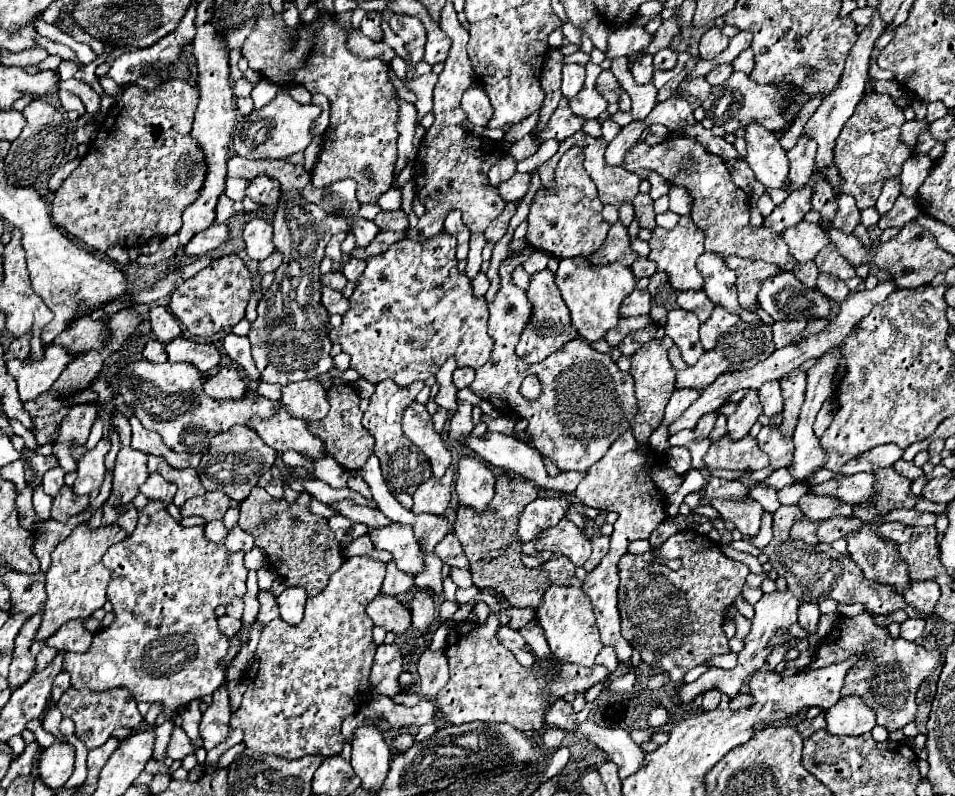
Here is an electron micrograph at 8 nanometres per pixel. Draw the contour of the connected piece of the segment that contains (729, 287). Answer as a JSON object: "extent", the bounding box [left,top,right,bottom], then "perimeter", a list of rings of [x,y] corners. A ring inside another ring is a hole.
{"extent":[698,253,738,313],"perimeter":[[[704,253],[698,257],[698,271],[704,277],[704,291],[714,305],[722,305],[728,311],[736,313],[738,297],[736,297],[736,275],[724,263],[724,259],[716,253]]]}

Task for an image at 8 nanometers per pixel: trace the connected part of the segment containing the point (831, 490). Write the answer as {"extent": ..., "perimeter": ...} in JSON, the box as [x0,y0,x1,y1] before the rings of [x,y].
{"extent":[810,473,874,503],"perimeter":[[[856,473],[844,479],[832,479],[822,485],[812,485],[810,493],[814,495],[832,495],[844,503],[862,503],[874,495],[874,475],[870,473]]]}

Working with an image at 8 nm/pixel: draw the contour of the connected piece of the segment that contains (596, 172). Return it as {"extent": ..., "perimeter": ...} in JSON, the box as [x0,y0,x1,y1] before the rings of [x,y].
{"extent":[560,133,640,205],"perimeter":[[[576,133],[560,143],[560,151],[566,151],[568,147],[578,145],[582,147],[586,161],[584,167],[592,181],[598,187],[600,201],[606,205],[622,205],[624,201],[632,201],[640,187],[640,177],[626,171],[624,167],[612,167],[604,161],[604,151],[608,143],[604,139],[594,139],[586,133]]]}

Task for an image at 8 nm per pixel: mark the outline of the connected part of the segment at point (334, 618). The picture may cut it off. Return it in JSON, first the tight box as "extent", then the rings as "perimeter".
{"extent":[230,557,386,759],"perimeter":[[[350,557],[330,577],[328,587],[306,601],[306,613],[302,623],[288,625],[282,619],[274,619],[264,627],[262,641],[258,643],[254,663],[246,673],[248,689],[242,705],[230,717],[232,727],[244,729],[244,745],[270,755],[282,755],[286,759],[300,759],[306,755],[332,757],[342,753],[346,739],[340,733],[340,725],[346,715],[354,713],[370,697],[370,667],[374,661],[376,645],[372,641],[372,619],[366,615],[366,605],[380,593],[386,575],[386,563],[372,557]]]}

